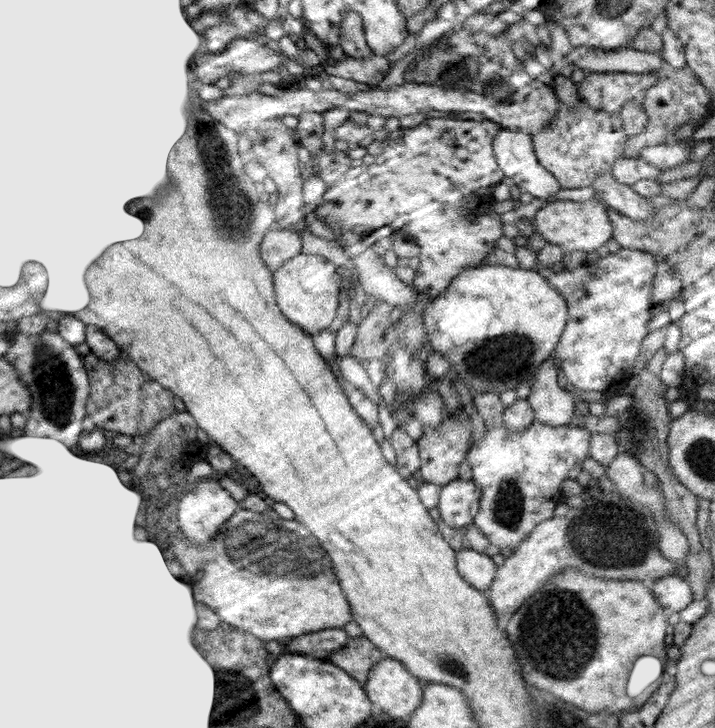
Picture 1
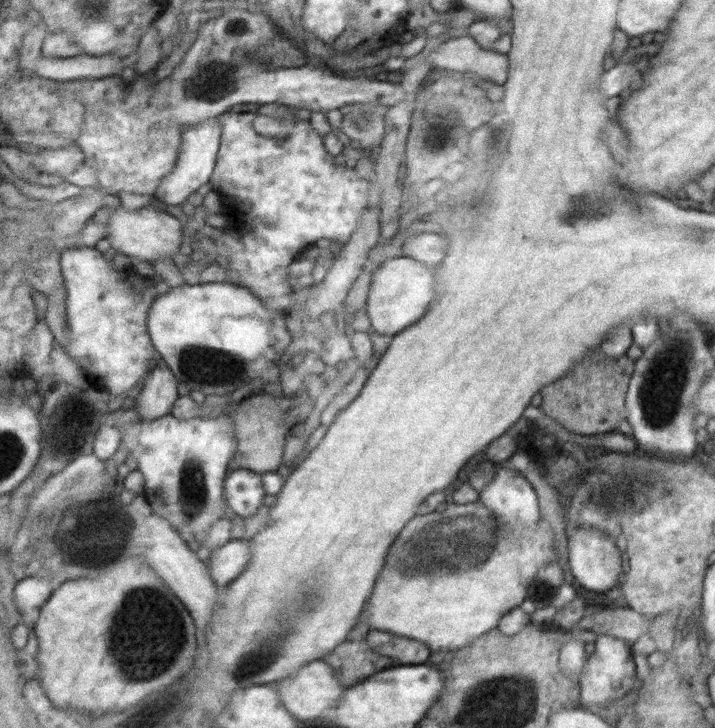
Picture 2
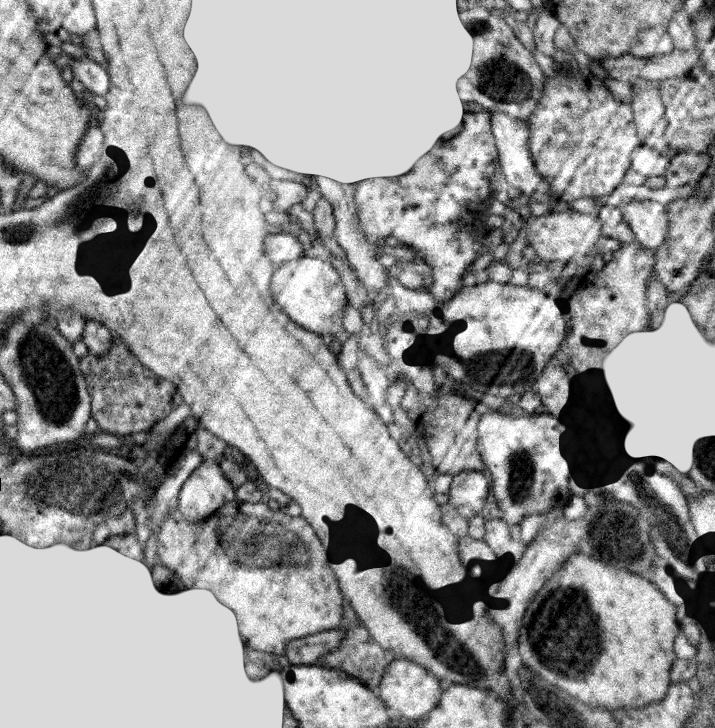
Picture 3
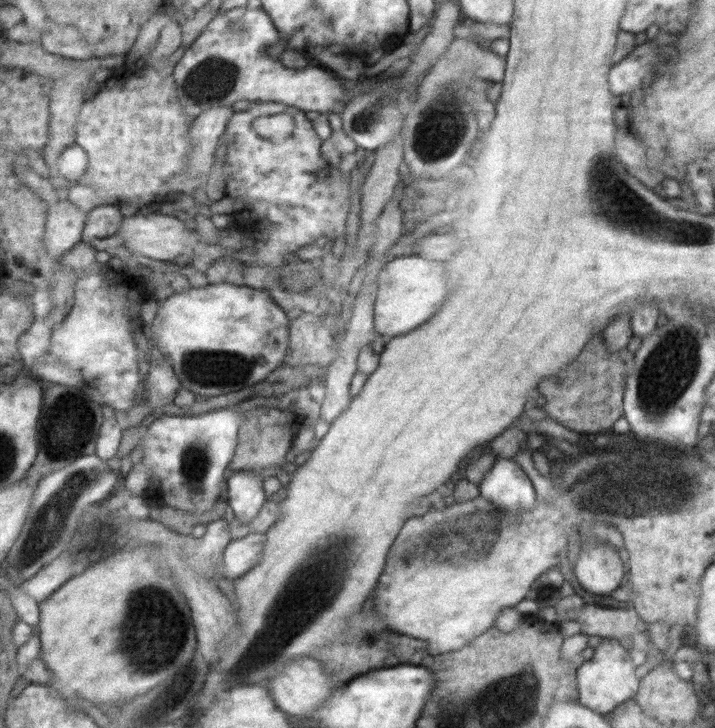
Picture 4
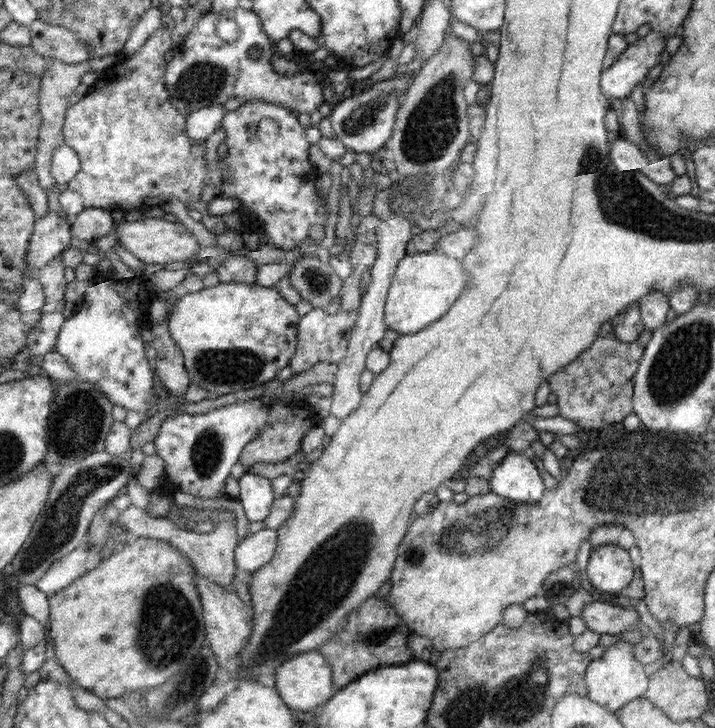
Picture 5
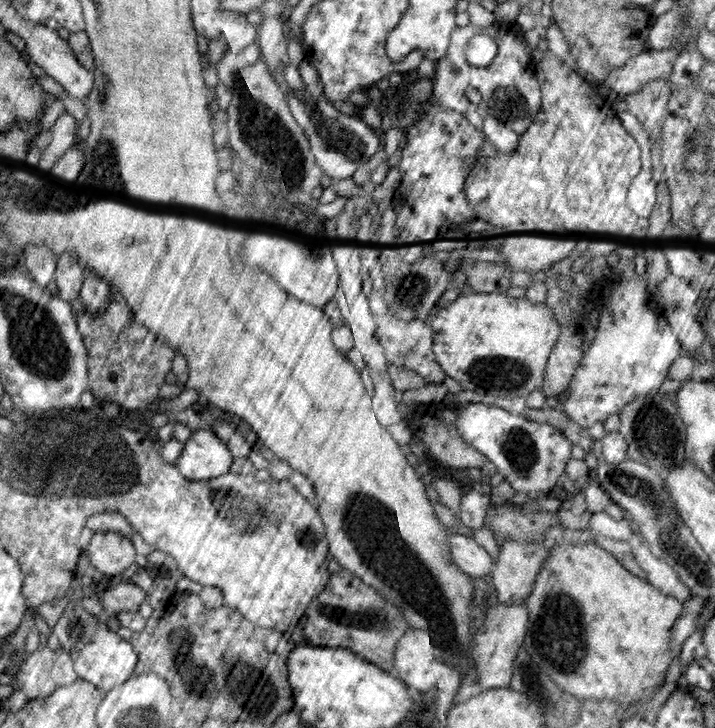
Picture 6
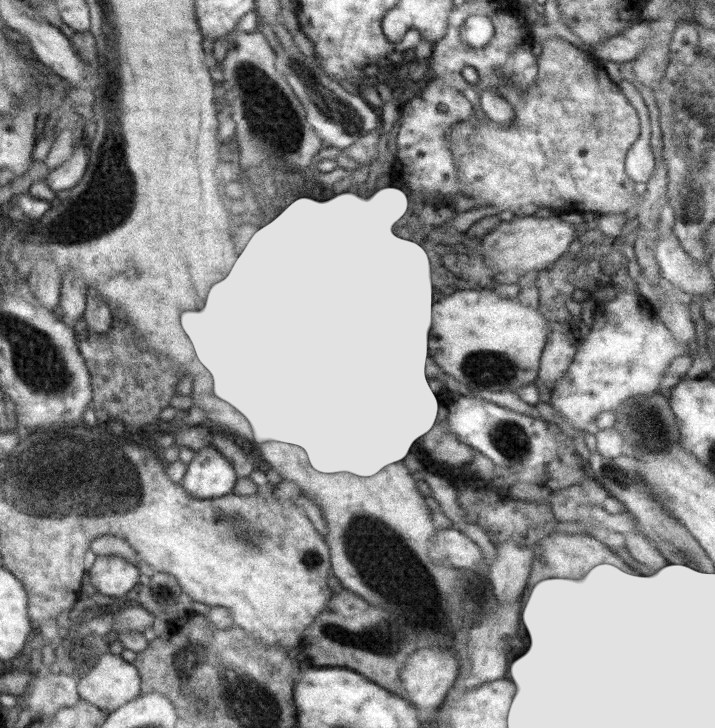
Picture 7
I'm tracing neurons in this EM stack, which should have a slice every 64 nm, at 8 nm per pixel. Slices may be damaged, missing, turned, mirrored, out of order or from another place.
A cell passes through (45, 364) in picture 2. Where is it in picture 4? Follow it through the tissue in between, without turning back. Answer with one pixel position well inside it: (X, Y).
(35, 344)

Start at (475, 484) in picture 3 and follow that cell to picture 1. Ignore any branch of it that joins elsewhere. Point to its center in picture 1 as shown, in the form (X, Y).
(458, 501)

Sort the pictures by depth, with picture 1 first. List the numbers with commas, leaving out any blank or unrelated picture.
1, 2, 3, 4, 5, 6, 7

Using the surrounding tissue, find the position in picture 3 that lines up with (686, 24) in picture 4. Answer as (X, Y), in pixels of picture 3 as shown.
(28, 24)

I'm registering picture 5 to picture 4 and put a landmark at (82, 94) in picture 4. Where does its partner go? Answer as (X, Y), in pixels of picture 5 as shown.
(72, 97)

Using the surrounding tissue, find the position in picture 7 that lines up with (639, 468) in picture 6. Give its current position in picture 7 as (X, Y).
(633, 462)

